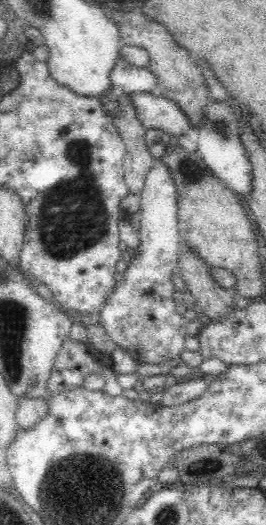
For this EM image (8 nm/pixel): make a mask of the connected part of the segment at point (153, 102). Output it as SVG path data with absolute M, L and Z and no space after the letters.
M139 91L138 93L131 93L131 102L137 118L146 129L160 129L169 135L185 135L191 124L181 111L181 108L169 98L161 96L158 93L147 93L146 91Z

